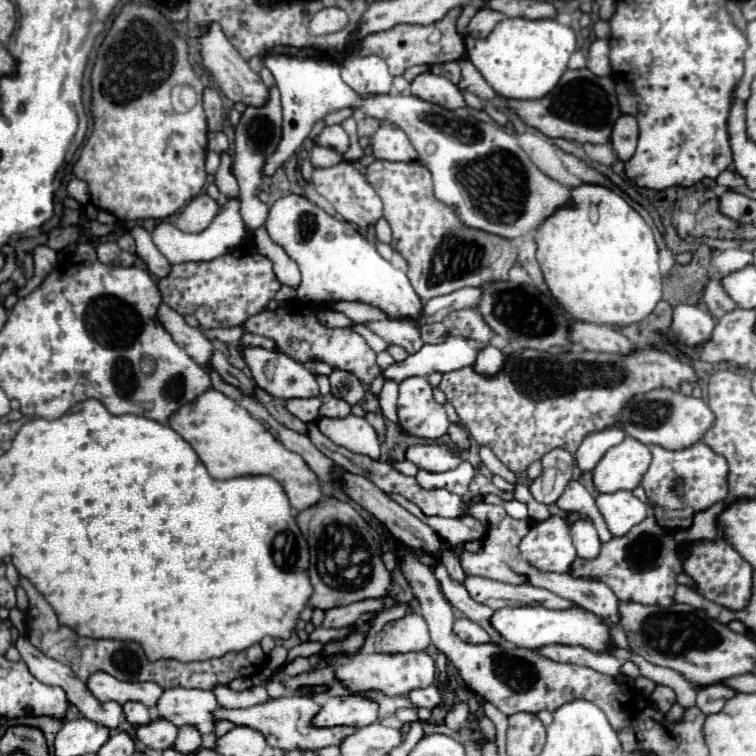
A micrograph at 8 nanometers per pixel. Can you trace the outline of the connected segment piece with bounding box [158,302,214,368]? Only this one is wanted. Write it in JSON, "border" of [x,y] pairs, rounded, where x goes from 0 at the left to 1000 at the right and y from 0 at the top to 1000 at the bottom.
{"border":[[[212,402],[209,407],[209,423],[212,429],[217,429],[217,437],[228,444],[228,450],[249,466],[249,471],[254,471],[267,487],[272,487],[278,481],[278,471],[283,466],[280,452],[267,444],[265,434],[254,434],[243,426],[243,418],[235,415],[230,407],[222,407],[222,402]]]}

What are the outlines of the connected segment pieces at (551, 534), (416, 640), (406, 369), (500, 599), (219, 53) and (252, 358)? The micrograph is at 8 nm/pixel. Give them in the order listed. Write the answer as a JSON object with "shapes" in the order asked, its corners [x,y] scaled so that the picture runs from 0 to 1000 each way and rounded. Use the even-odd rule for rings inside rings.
{"shapes":[[[[741,683],[709,690],[688,717],[688,735],[717,757],[751,757],[762,738],[751,690]]],[[[540,810],[529,820],[513,823],[497,839],[497,862],[524,865],[524,862],[556,862],[563,860],[569,852],[569,839],[563,820],[550,812]]],[[[595,442],[582,455],[561,455],[553,466],[542,468],[534,479],[519,481],[508,489],[513,503],[532,505],[542,497],[566,497],[571,492],[598,492],[624,484],[632,471],[632,455],[611,444]]],[[[616,762],[614,778],[624,788],[624,794],[648,802],[651,807],[661,807],[669,802],[720,802],[728,807],[749,807],[759,799],[749,791],[735,788],[728,780],[709,778],[704,772],[664,772],[648,765]]],[[[275,32],[272,42],[267,48],[262,48],[262,58],[265,58],[265,71],[267,71],[267,82],[270,82],[272,93],[280,98],[280,103],[286,106],[288,116],[299,124],[299,130],[304,130],[307,135],[323,135],[325,140],[331,140],[331,138],[347,140],[354,132],[354,116],[344,106],[344,101],[331,93],[328,82],[312,69],[312,63],[296,48],[296,42],[288,32]]],[[[325,460],[323,476],[333,489],[339,511],[360,521],[362,526],[422,525],[417,497],[397,479],[373,466],[357,466],[349,460]],[[384,503],[389,503],[384,508]]]]}

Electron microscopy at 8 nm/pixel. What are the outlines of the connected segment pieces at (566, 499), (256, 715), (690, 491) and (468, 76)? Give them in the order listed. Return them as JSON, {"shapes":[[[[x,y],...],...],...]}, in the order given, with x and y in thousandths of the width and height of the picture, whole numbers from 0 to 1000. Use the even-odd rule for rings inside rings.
{"shapes":[[[[754,635],[746,653],[741,656],[741,661],[735,667],[749,677],[765,677],[765,680],[780,685],[780,690],[788,696],[791,709],[796,717],[804,717],[810,712],[794,675],[788,672],[786,656],[767,638]]],[[[386,918],[386,921],[376,921],[376,923],[365,923],[365,926],[354,926],[349,931],[333,934],[333,937],[323,937],[323,939],[299,939],[291,937],[286,939],[286,952],[304,952],[310,958],[317,960],[331,960],[336,966],[344,966],[354,984],[362,989],[373,989],[373,992],[423,992],[439,984],[452,984],[458,974],[468,971],[471,966],[466,960],[439,960],[439,963],[421,963],[413,958],[415,947],[421,944],[421,929],[415,929],[413,921],[405,918]]],[[[921,585],[907,595],[881,595],[862,590],[862,614],[849,632],[857,667],[865,672],[868,688],[878,698],[910,698],[915,683],[963,656],[963,614],[944,601],[931,585]]],[[[608,77],[606,85],[611,90],[611,106],[606,111],[608,119],[619,119],[638,132],[651,132],[656,127],[653,119],[646,114],[646,108],[638,103],[638,98],[627,90],[627,85],[619,77]]]]}

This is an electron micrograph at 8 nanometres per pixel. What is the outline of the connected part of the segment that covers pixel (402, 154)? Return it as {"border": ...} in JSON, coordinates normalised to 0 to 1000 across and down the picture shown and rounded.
{"border":[[[505,164],[500,175],[492,180],[492,201],[500,212],[516,214],[548,214],[553,204],[542,190],[540,180],[519,164]]]}

